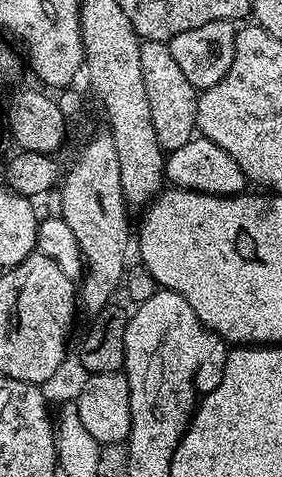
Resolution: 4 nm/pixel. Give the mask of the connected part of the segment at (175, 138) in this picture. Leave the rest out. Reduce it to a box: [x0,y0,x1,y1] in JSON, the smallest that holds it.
[139,40,197,153]

